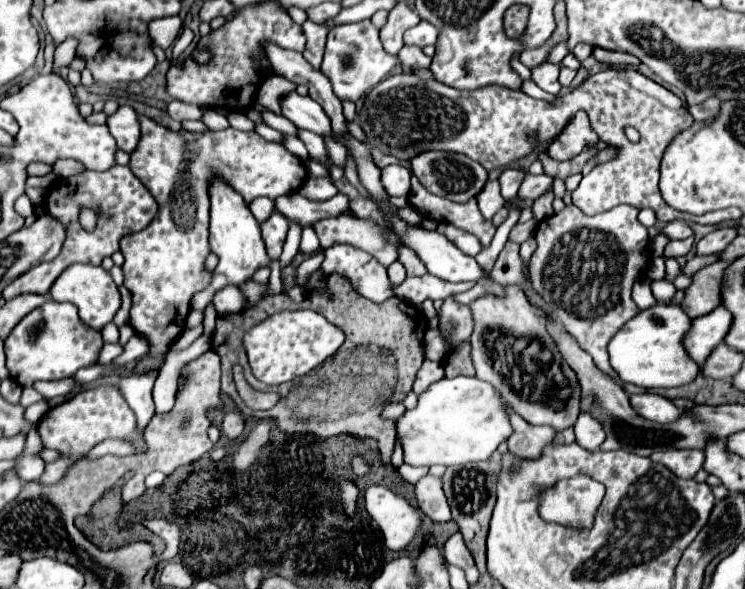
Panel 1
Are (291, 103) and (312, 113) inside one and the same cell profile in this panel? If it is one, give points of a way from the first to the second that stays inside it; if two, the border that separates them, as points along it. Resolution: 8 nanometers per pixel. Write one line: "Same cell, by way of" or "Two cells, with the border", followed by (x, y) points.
Same cell, by way of (302, 105)

